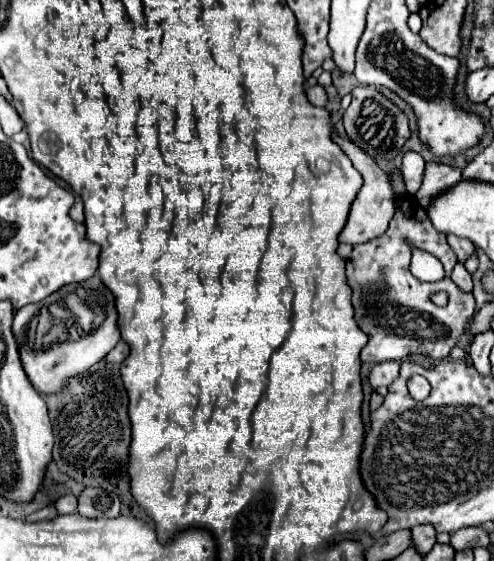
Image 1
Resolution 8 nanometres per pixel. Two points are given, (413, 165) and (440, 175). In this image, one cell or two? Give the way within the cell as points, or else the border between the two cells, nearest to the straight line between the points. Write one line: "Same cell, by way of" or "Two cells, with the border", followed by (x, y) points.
Two cells, with the border (414, 196), (419, 191), (419, 188), (421, 188), (422, 186), (426, 163)

